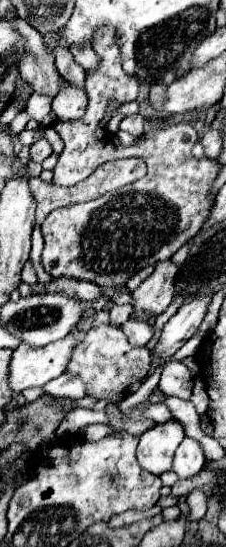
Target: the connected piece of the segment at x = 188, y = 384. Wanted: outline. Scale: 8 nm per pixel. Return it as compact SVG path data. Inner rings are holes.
M167 361L161 373L161 381L159 381L159 389L165 395L173 395L179 399L189 401L191 399L191 387L193 387L193 377L191 371L179 363L179 361Z

